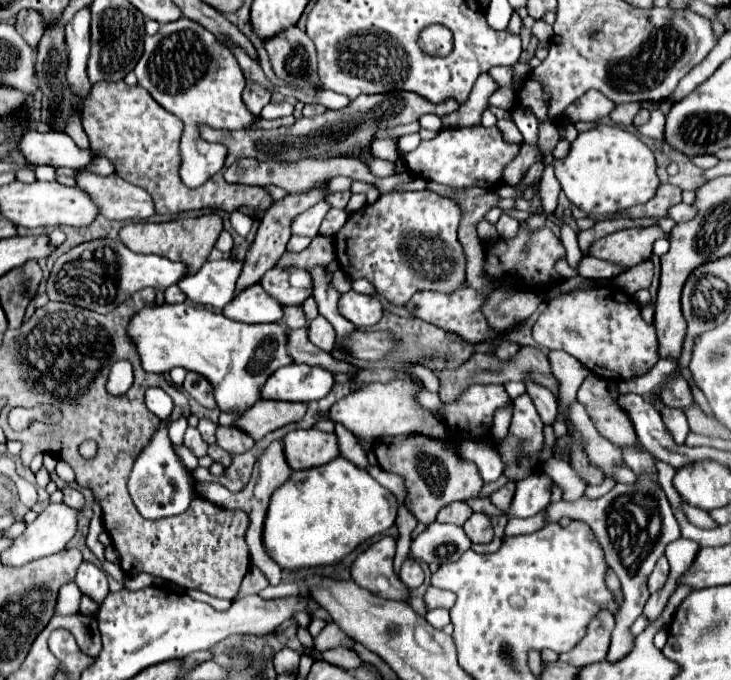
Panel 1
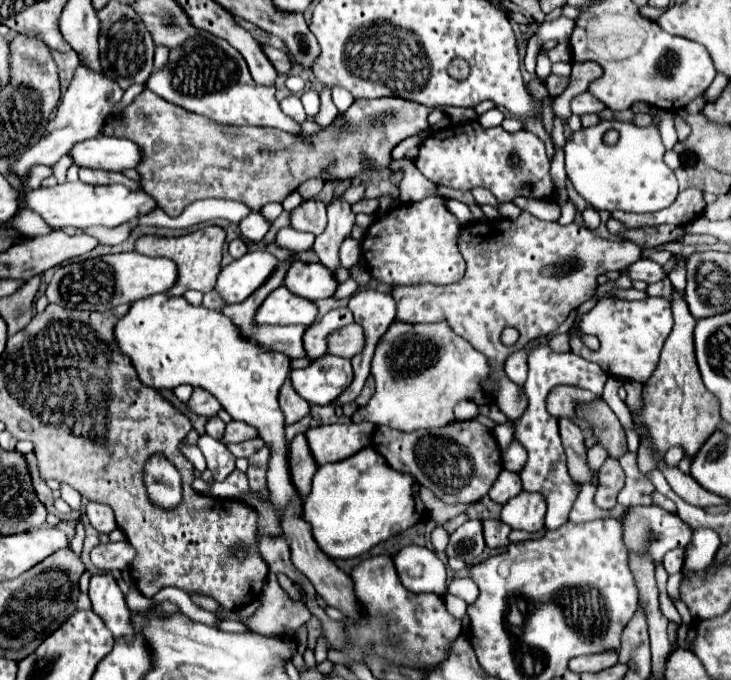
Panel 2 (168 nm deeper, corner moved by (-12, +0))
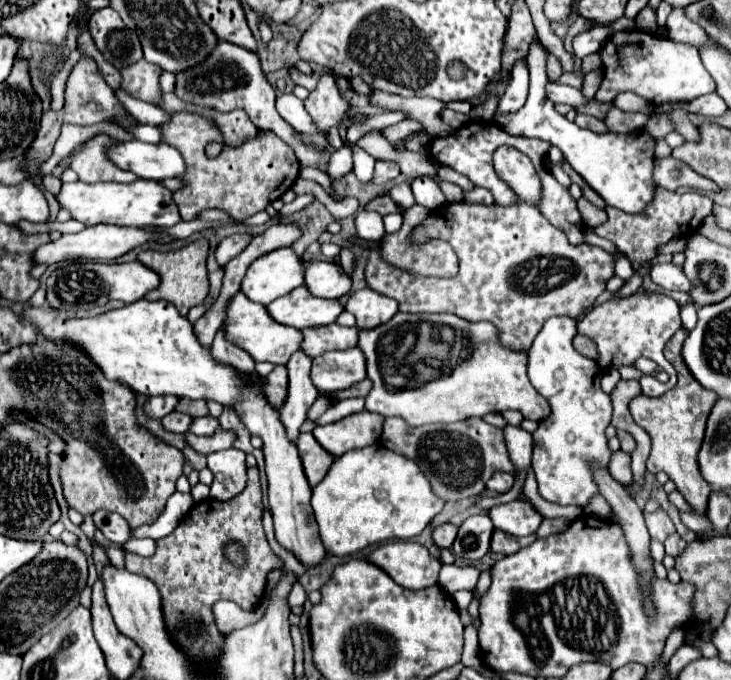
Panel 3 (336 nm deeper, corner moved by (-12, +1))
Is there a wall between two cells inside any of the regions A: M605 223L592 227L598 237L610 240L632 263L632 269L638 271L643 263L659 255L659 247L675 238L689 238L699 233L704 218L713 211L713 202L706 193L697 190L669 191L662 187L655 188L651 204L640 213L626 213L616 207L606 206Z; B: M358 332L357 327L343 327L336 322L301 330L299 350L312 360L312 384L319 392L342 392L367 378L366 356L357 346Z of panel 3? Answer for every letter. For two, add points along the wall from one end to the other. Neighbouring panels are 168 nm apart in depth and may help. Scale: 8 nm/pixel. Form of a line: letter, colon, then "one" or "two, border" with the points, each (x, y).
A: one
B: two, border (356, 346), (329, 350), (312, 360)

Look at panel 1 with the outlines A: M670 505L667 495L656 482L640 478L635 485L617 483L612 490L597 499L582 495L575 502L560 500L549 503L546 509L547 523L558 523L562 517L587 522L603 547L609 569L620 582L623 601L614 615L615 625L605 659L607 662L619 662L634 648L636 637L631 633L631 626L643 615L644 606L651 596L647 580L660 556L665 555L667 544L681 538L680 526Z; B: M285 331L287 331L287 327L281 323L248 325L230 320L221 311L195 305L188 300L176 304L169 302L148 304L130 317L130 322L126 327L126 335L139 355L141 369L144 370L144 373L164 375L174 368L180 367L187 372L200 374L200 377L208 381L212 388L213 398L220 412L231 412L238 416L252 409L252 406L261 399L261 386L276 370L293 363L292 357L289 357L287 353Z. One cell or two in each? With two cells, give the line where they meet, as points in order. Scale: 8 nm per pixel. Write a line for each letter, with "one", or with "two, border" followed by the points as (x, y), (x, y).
A: one
B: one

